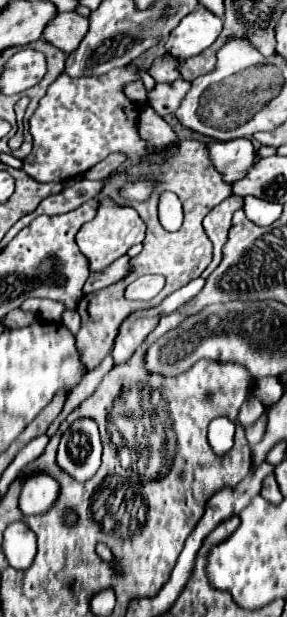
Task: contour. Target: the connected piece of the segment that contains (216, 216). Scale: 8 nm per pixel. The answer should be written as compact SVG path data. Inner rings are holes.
M229 196L227 200L223 200L221 204L217 204L217 208L213 208L205 220L203 220L203 228L209 236L209 240L213 242L213 260L211 264L207 266L207 270L204 270L200 277L207 278L215 266L221 262L221 248L227 240L227 232L231 228L231 216L237 208L243 208L243 198L239 196Z

